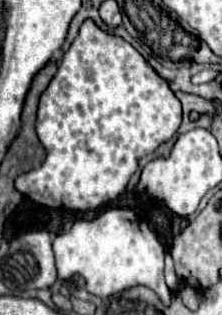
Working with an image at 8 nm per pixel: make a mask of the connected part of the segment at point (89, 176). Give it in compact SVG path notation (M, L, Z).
M92 18L84 20L80 32L68 52L64 52L58 72L40 96L36 134L46 148L42 168L30 170L16 178L16 190L48 208L66 210L98 210L116 200L130 176L138 168L138 160L154 152L162 142L170 140L182 122L182 106L168 82L146 62L146 58L124 38L104 32Z

